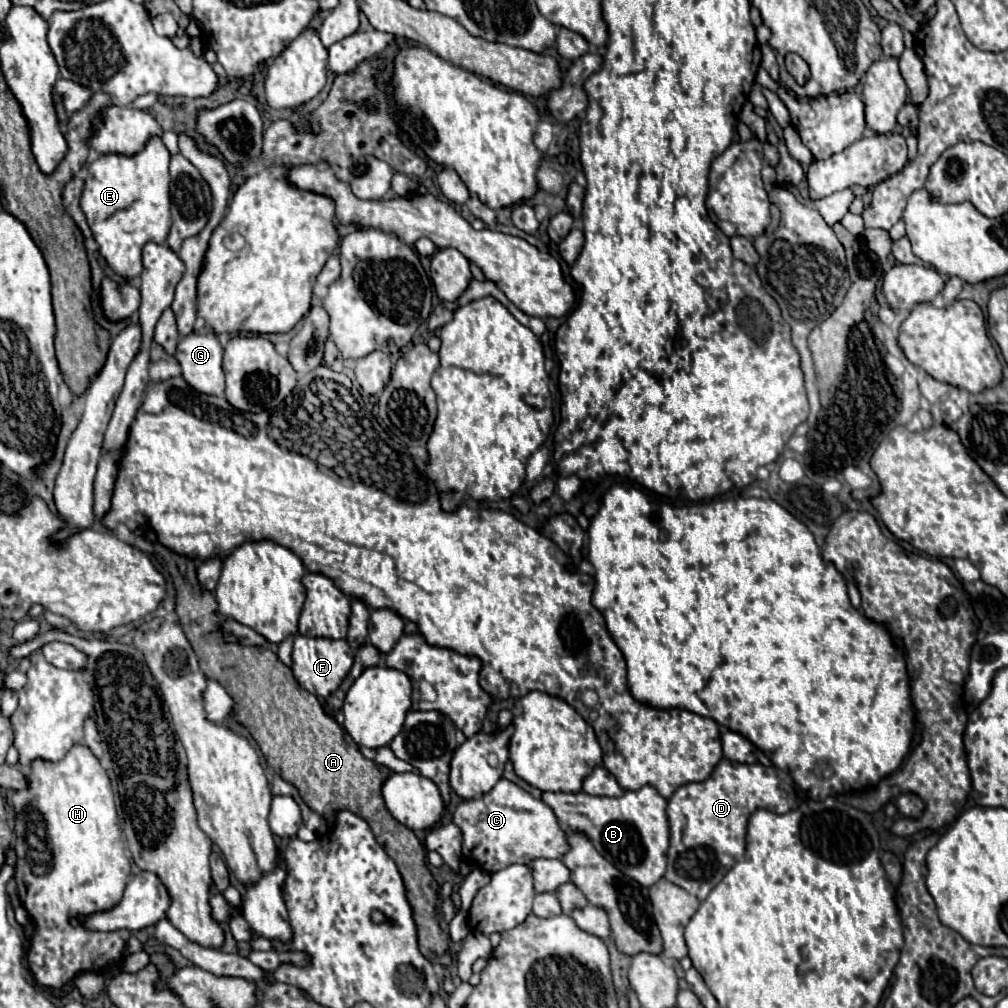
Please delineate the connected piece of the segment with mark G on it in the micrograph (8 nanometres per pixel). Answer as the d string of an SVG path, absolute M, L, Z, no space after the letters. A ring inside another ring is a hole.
M190 333L182 337L176 359L188 385L206 395L224 395L222 353L222 345L214 333Z

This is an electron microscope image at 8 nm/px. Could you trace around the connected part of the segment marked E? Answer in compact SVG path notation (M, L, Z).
M152 137L134 157L100 155L88 165L88 177L80 205L92 235L100 245L100 255L106 259L108 267L124 279L134 279L142 273L142 247L148 241L164 245L170 233L172 217L168 165L170 153L158 137Z

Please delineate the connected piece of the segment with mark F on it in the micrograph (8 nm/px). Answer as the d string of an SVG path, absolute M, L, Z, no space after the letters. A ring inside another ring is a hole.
M296 635L294 637L292 661L294 661L292 671L294 671L294 677L300 683L300 687L304 687L306 691L314 693L316 697L328 697L330 693L334 693L338 689L338 685L348 675L348 671L352 667L352 661L354 661L354 653L350 649L350 645L346 643L346 639L314 638Z

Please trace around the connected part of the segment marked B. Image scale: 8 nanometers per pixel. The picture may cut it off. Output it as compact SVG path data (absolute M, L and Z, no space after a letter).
M650 785L638 791L626 791L622 797L594 797L584 791L580 793L542 793L542 801L554 811L566 833L584 833L596 851L608 859L616 869L632 877L644 887L654 885L666 871L666 851L670 845L670 825L666 817L668 801Z

